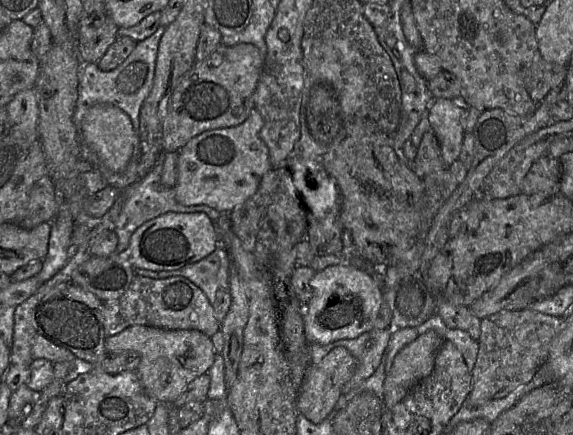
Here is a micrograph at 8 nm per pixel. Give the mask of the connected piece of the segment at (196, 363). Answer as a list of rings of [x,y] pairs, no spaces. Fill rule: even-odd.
[[[132,325],[105,340],[108,355],[137,353],[140,363],[135,371],[144,392],[155,401],[170,404],[179,397],[196,377],[206,374],[212,366],[216,351],[211,338],[193,329],[162,329]]]

